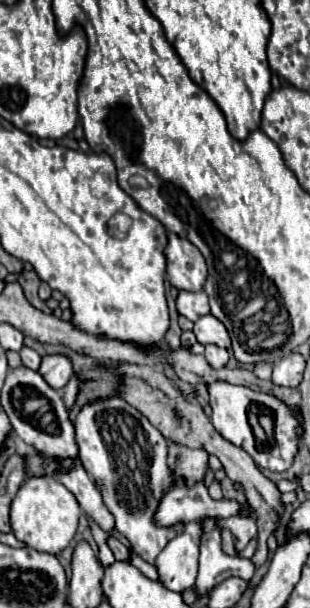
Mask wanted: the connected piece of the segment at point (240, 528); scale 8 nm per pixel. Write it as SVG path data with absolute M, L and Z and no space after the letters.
M234 516L234 518L224 518L224 520L216 520L218 522L218 526L232 526L232 534L234 534L234 538L236 538L236 550L240 552L240 554L244 554L244 550L246 550L246 546L248 546L248 542L252 540L252 546L254 546L254 540L256 540L256 522L254 522L254 518L252 516Z

